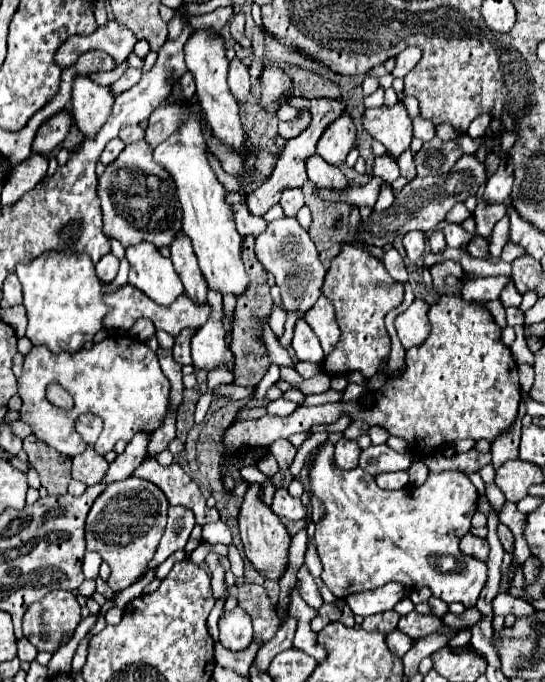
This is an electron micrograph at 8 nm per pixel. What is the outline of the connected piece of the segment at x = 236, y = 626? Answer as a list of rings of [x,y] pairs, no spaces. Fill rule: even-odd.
[[[236,606],[232,612],[222,612],[218,620],[220,642],[232,652],[244,650],[252,642],[252,622],[250,616]]]

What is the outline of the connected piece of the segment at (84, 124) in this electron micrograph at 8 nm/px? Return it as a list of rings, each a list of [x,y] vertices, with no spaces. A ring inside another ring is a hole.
[[[76,76],[72,88],[72,116],[84,138],[94,138],[112,112],[110,86],[98,86],[88,76]]]

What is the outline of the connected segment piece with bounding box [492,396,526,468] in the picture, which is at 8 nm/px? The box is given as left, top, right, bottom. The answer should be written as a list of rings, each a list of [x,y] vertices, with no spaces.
[[[524,396],[520,398],[520,406],[518,406],[518,416],[514,420],[514,424],[496,436],[496,440],[492,442],[492,466],[500,468],[500,464],[504,464],[506,460],[514,460],[518,458],[518,444],[520,444],[520,428],[522,428],[522,418],[526,416],[526,404],[524,404]]]

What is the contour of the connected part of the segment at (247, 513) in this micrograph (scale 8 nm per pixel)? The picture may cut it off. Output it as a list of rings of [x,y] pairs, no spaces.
[[[250,484],[250,490],[244,496],[244,504],[238,516],[244,554],[262,576],[266,576],[268,580],[280,580],[288,568],[288,548],[292,538],[286,526],[282,524],[282,520],[264,502],[258,500],[258,492],[260,492],[260,484]]]

